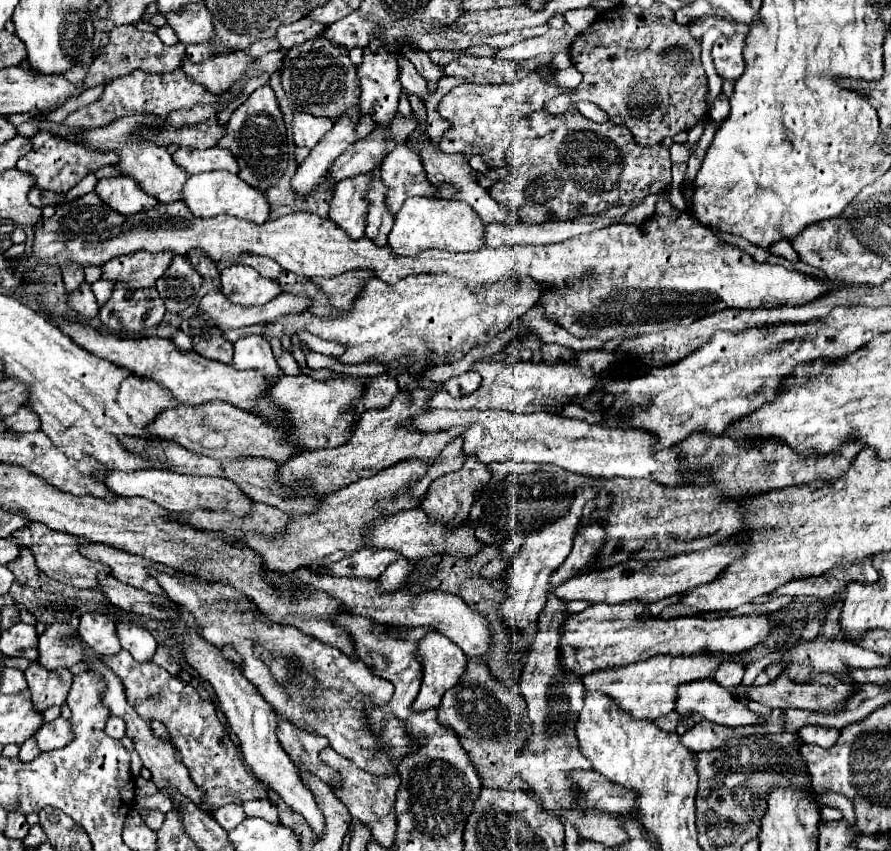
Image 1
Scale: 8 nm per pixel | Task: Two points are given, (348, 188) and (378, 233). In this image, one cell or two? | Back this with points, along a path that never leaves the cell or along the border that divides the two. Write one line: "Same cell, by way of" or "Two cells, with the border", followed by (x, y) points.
Two cells, with the border (365, 236), (369, 206), (367, 193), (369, 192), (369, 189), (371, 188), (373, 182), (373, 174), (370, 172)

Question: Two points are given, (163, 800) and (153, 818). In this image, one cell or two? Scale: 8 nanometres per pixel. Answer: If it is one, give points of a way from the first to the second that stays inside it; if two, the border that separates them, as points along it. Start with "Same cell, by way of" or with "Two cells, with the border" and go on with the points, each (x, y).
Two cells, with the border (140, 812), (145, 809), (156, 809), (157, 811), (162, 811), (166, 814)

